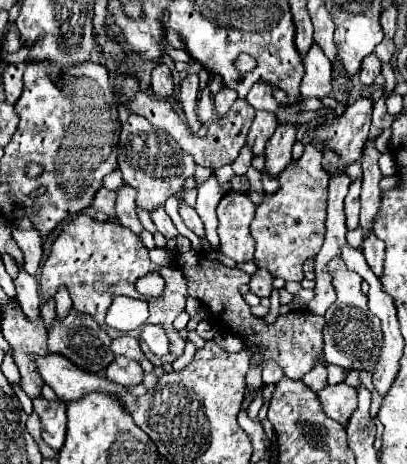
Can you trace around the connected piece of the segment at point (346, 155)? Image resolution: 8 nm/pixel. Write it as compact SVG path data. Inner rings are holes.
M358 99L348 105L346 113L324 121L314 129L312 141L324 143L330 151L334 151L344 165L358 161L364 153L364 143L368 137L368 127L372 119L372 103L370 99Z

